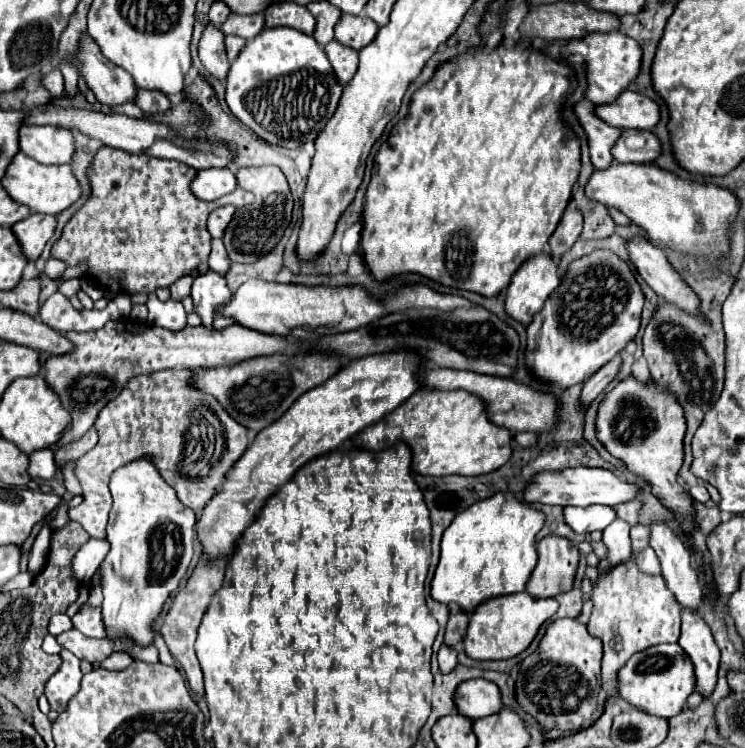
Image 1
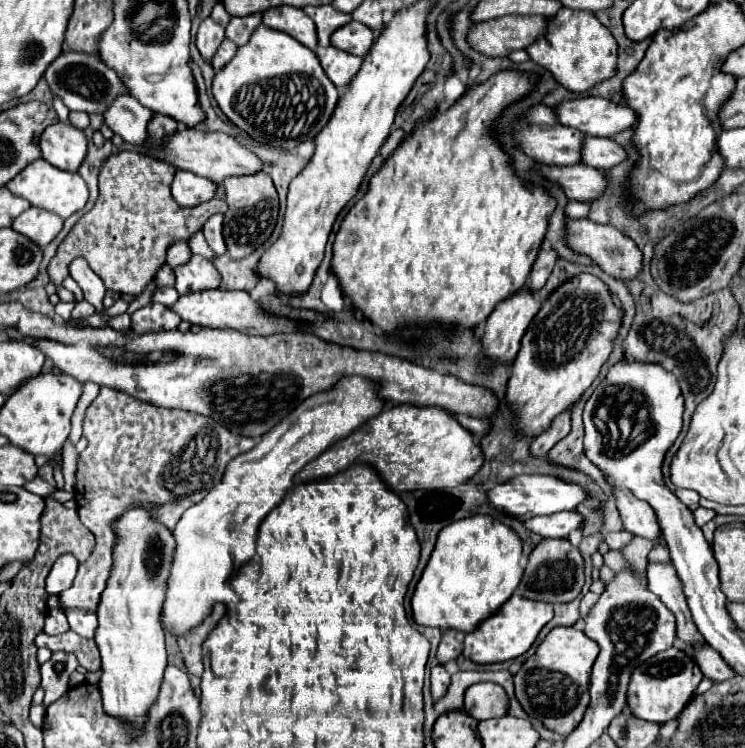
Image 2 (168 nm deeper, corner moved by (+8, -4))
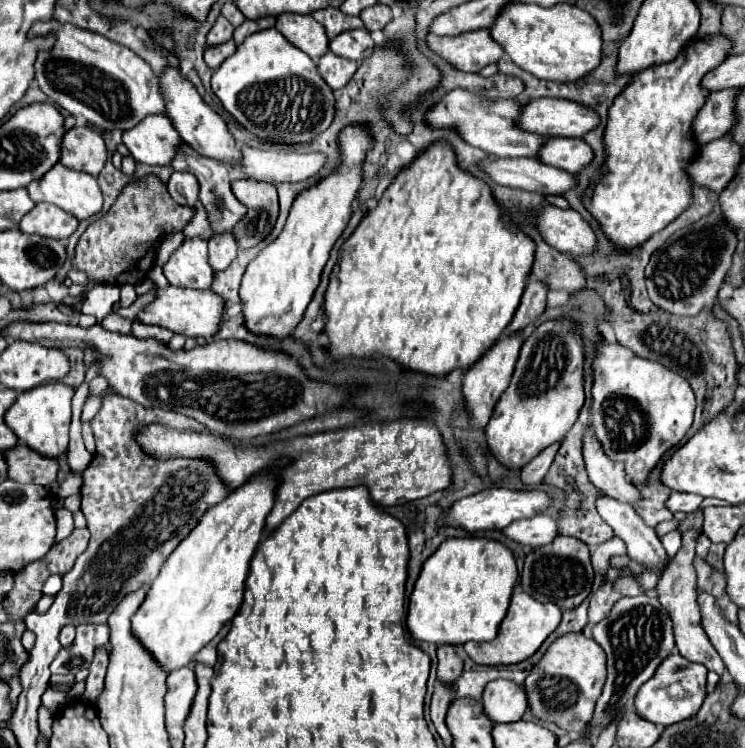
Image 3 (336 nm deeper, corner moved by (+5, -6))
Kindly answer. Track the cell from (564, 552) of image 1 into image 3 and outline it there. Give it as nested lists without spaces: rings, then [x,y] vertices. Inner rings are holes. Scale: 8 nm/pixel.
[[[558,535],[552,543],[538,547],[526,555],[522,589],[538,601],[556,603],[560,609],[574,609],[590,595],[592,583],[594,583],[594,569],[590,565],[588,545],[574,537]]]

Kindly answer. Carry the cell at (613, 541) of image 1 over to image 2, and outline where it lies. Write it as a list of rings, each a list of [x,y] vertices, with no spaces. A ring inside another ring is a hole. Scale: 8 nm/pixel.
[[[619,531],[619,533],[607,533],[605,541],[609,545],[609,549],[621,549],[627,541],[631,541],[633,535],[629,535],[627,531]]]

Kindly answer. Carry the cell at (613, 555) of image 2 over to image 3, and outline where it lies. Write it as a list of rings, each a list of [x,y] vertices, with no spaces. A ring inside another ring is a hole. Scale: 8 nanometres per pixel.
[[[688,529],[682,535],[682,547],[676,553],[674,559],[670,559],[670,565],[666,567],[666,571],[660,577],[660,583],[656,587],[658,591],[658,599],[662,603],[662,607],[668,611],[670,619],[672,619],[672,629],[674,629],[674,641],[676,641],[676,649],[682,657],[686,657],[688,661],[694,663],[702,663],[704,667],[708,667],[710,671],[716,671],[718,675],[726,673],[726,665],[722,663],[722,659],[718,659],[718,653],[714,651],[714,647],[710,647],[710,641],[706,639],[706,635],[702,635],[702,627],[698,625],[698,603],[696,603],[696,571],[692,567],[692,559],[694,559],[694,549],[696,549],[696,539],[700,537],[700,531],[696,529]]]

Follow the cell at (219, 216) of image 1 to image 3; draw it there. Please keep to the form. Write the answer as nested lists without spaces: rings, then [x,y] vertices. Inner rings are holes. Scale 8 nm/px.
[[[212,235],[208,241],[208,263],[214,273],[224,271],[236,259],[236,241],[230,235]]]

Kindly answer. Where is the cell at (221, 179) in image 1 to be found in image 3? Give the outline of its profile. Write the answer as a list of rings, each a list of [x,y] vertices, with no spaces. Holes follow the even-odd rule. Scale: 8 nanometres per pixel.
[[[174,171],[172,177],[168,179],[166,189],[176,203],[178,203],[178,193],[182,195],[182,199],[186,199],[184,205],[188,207],[192,207],[198,201],[198,181],[194,179],[194,175],[186,171]]]

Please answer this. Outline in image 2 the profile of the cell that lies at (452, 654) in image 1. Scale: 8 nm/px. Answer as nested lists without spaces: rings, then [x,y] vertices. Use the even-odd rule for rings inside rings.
[[[433,665],[431,667],[431,691],[433,691],[433,697],[439,699],[443,697],[443,693],[447,691],[447,685],[449,685],[449,673],[445,671],[443,665]]]

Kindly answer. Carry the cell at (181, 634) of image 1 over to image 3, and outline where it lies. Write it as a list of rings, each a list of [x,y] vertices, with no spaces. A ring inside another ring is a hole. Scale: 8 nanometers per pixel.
[[[226,623],[226,627],[222,627],[222,631],[202,649],[202,651],[198,651],[198,655],[196,655],[196,661],[200,661],[200,663],[208,663],[210,667],[214,667],[216,665],[216,661],[218,661],[218,653],[216,653],[216,647],[218,647],[218,643],[226,637],[226,633],[230,631],[230,623]]]

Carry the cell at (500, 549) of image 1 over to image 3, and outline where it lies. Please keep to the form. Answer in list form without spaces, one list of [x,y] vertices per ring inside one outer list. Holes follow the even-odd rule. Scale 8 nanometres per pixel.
[[[480,537],[446,539],[422,565],[410,595],[406,627],[412,639],[434,645],[464,645],[466,641],[488,641],[474,637],[496,637],[516,579],[514,555],[502,543]]]

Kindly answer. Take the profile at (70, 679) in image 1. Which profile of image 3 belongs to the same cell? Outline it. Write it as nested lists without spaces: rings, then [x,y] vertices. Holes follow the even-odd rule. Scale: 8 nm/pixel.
[[[78,625],[76,637],[70,647],[62,647],[56,659],[50,665],[52,673],[78,673],[80,669],[90,667],[98,647],[106,645],[110,637],[108,625]]]

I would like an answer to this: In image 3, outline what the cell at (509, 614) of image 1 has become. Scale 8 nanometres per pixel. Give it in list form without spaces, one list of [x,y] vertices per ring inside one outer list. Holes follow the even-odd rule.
[[[522,593],[512,595],[512,603],[508,613],[500,625],[498,637],[488,643],[466,643],[464,649],[468,657],[478,665],[514,665],[528,657],[532,657],[544,639],[558,627],[560,623],[560,609],[554,603],[540,603],[534,597]],[[504,661],[504,663],[502,663]]]

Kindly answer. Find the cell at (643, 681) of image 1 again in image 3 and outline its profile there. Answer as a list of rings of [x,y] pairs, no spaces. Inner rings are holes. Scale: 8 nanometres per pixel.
[[[672,653],[668,659],[658,667],[654,673],[654,679],[646,681],[638,695],[636,695],[636,713],[656,725],[674,725],[682,719],[690,719],[694,713],[698,713],[704,697],[706,697],[706,673],[708,669],[700,663],[690,663],[688,659],[682,659],[682,655]]]

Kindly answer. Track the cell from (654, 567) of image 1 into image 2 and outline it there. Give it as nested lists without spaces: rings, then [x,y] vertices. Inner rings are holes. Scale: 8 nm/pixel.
[[[662,545],[655,546],[647,555],[647,559],[649,563],[671,562],[668,548]]]

